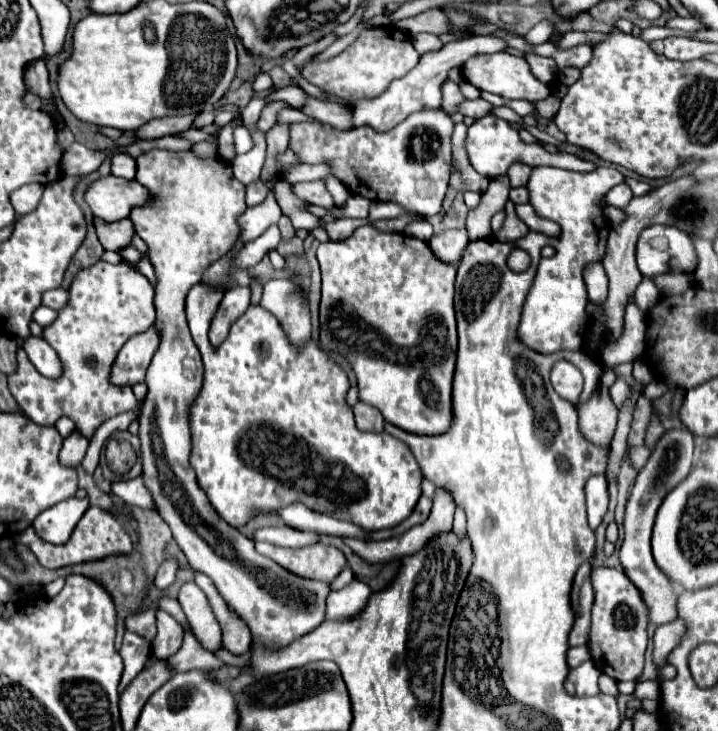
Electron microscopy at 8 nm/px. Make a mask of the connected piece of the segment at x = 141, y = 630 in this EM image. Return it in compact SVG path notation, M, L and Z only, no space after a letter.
M146 610L142 614L132 614L126 618L126 628L138 632L140 636L153 642L156 636L156 610Z

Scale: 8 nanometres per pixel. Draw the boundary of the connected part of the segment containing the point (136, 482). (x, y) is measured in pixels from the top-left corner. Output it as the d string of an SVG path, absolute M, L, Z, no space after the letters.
M136 476L132 480L118 480L112 482L112 494L122 498L128 506L138 506L138 508L150 508L154 510L154 498L148 492L142 476Z

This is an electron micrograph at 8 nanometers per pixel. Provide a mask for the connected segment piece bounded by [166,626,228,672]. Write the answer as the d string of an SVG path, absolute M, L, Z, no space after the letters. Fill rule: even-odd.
M184 626L184 644L182 648L166 660L174 672L182 672L182 670L192 670L192 668L208 668L208 670L218 670L222 666L228 666L224 664L220 658L216 658L212 652L204 650L196 638L192 636L192 632Z

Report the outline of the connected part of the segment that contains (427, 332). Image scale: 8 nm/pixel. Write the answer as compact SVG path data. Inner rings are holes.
M366 224L360 226L348 240L344 242L324 242L318 246L318 262L322 270L322 302L320 302L320 344L328 346L330 350L342 352L348 362L352 364L356 376L358 376L358 388L360 388L360 400L378 408L386 422L392 422L394 426L400 426L402 430L408 430L412 434L444 434L450 430L454 422L452 414L452 378L454 378L454 366L456 366L456 318L454 318L454 278L456 268L448 264L440 264L436 256L430 252L430 246L422 240L416 240L406 234L384 234L378 232L374 226Z

